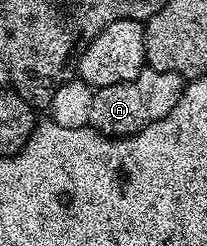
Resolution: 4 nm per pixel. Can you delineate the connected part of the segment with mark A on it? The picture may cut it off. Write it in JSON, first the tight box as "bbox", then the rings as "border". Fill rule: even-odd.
{"bbox":[89,66,185,137],"border":[[[145,66],[136,79],[100,87],[93,92],[89,124],[103,135],[113,137],[136,135],[146,125],[164,119],[166,113],[170,113],[170,109],[178,105],[185,86],[185,80],[174,72],[156,71],[153,67]]]}

